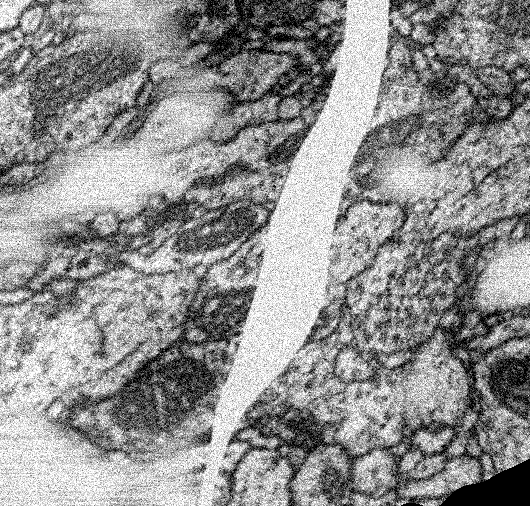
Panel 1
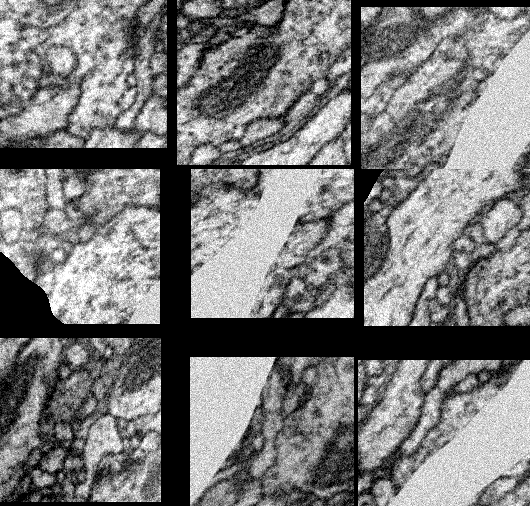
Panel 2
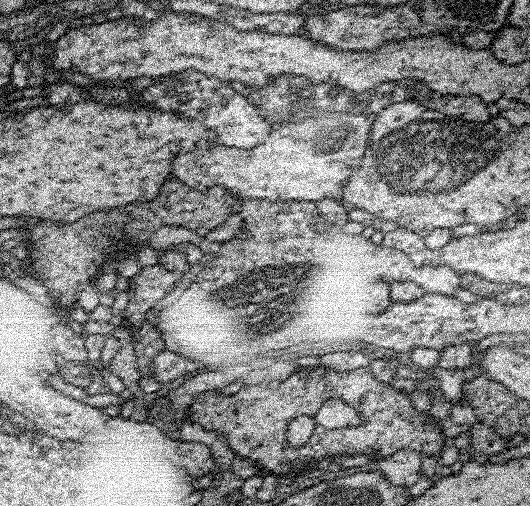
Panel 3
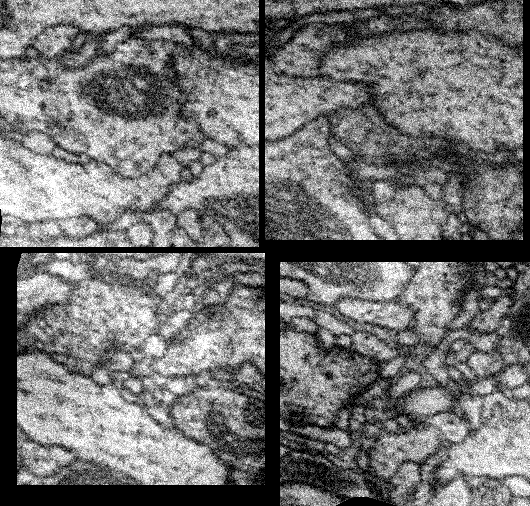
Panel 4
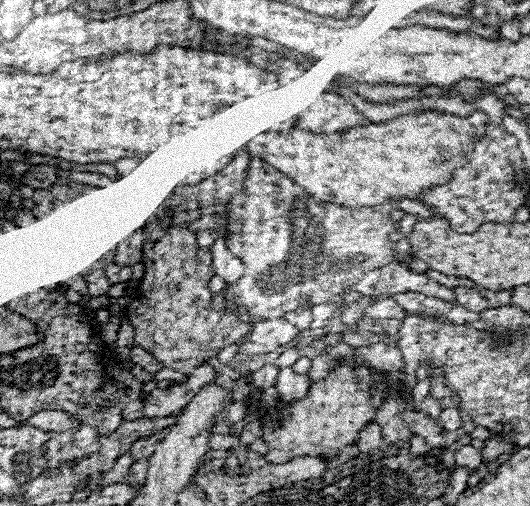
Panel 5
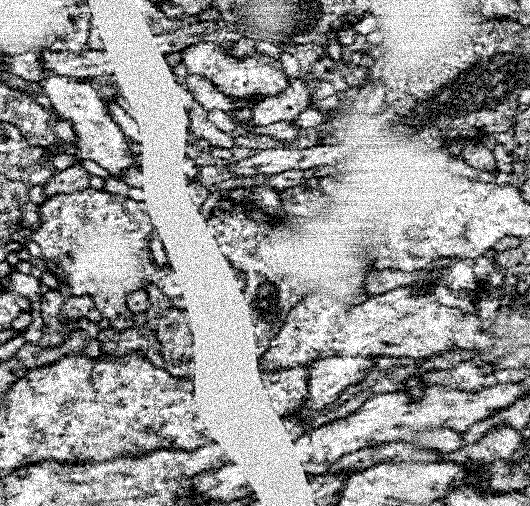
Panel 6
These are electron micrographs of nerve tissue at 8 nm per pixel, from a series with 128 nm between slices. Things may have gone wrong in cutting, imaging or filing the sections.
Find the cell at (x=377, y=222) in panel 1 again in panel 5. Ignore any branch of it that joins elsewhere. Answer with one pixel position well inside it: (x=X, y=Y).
(x=351, y=173)

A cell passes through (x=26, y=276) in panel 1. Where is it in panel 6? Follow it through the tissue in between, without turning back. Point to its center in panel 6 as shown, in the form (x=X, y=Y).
(x=480, y=158)

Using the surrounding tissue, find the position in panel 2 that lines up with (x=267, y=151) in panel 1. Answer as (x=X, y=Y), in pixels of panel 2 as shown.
(x=406, y=121)

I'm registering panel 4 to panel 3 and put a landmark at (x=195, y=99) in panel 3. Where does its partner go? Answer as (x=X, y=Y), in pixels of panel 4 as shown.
(x=366, y=28)

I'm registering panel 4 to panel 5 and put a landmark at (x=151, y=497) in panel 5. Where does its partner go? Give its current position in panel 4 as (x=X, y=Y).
(x=452, y=477)

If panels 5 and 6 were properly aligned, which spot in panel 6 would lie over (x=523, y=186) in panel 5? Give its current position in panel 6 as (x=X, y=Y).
(x=493, y=282)

